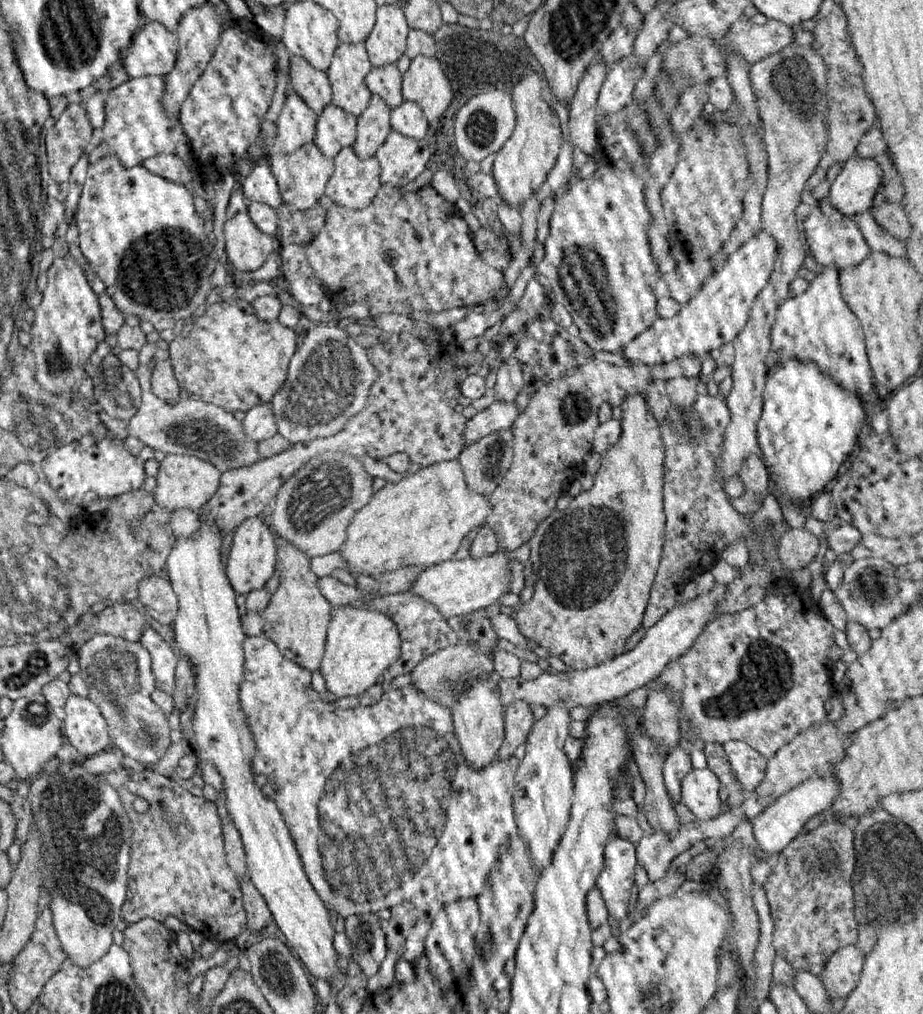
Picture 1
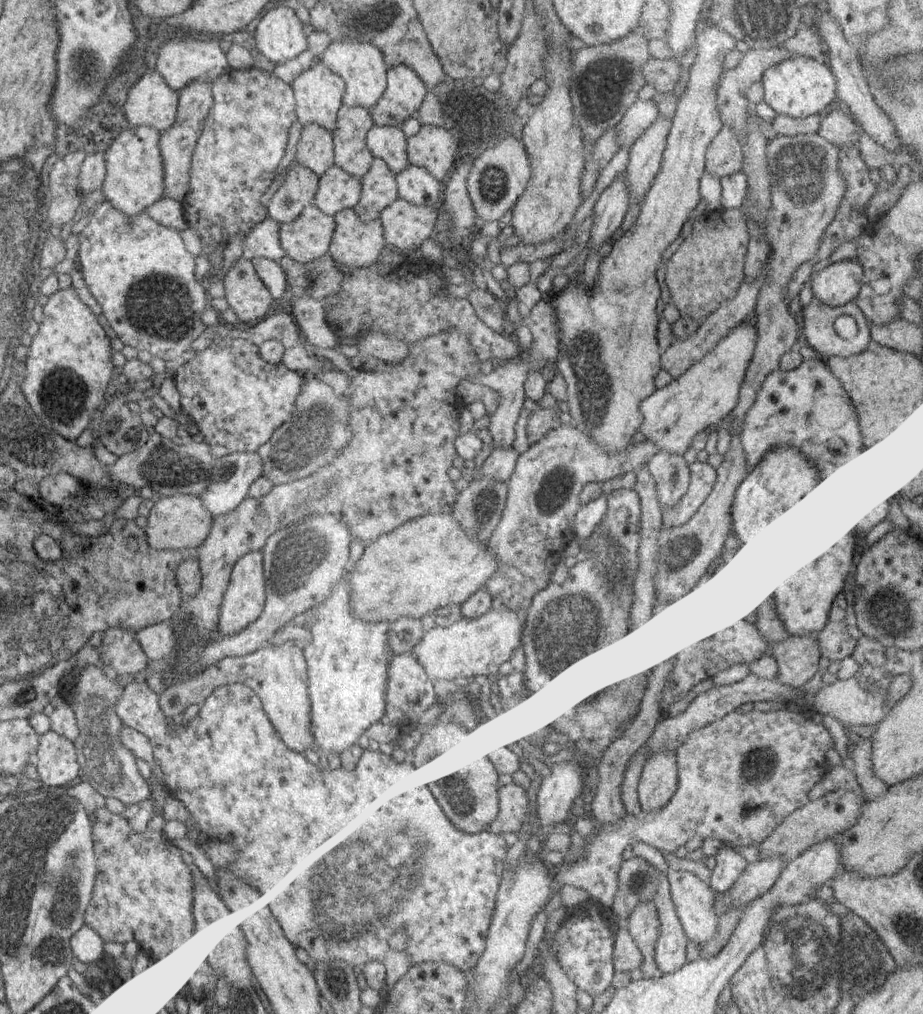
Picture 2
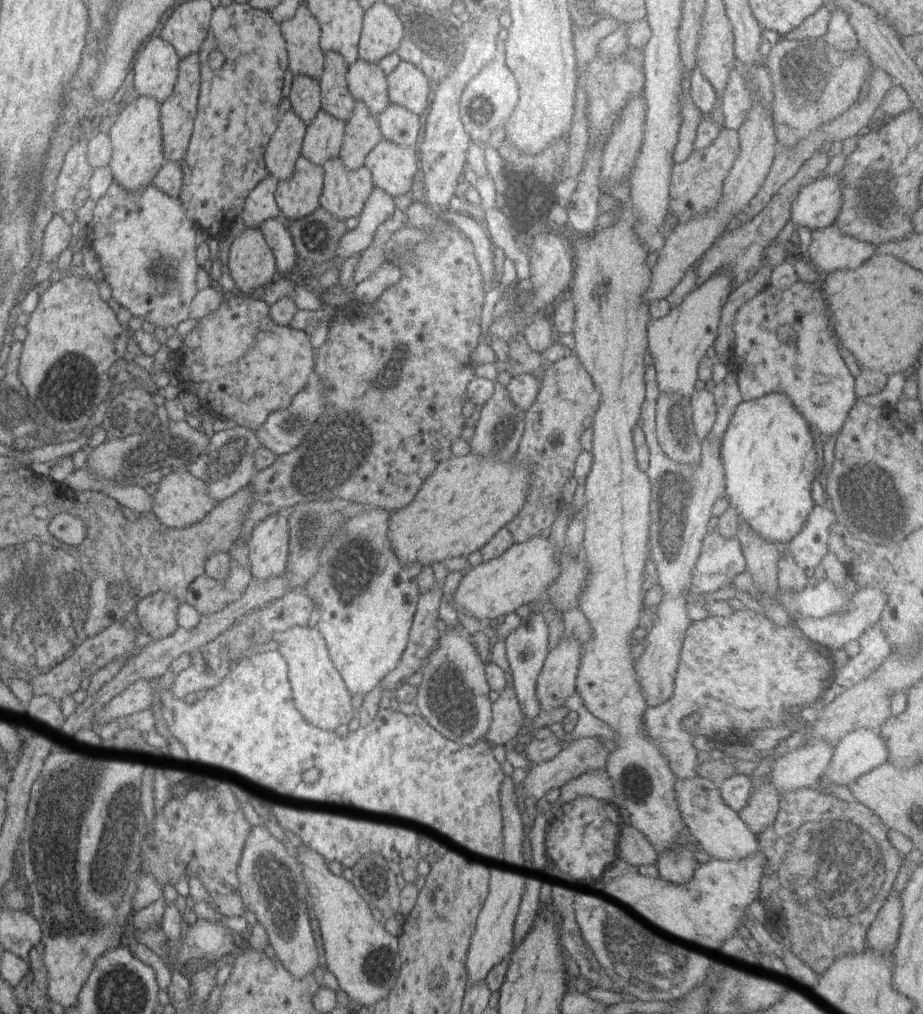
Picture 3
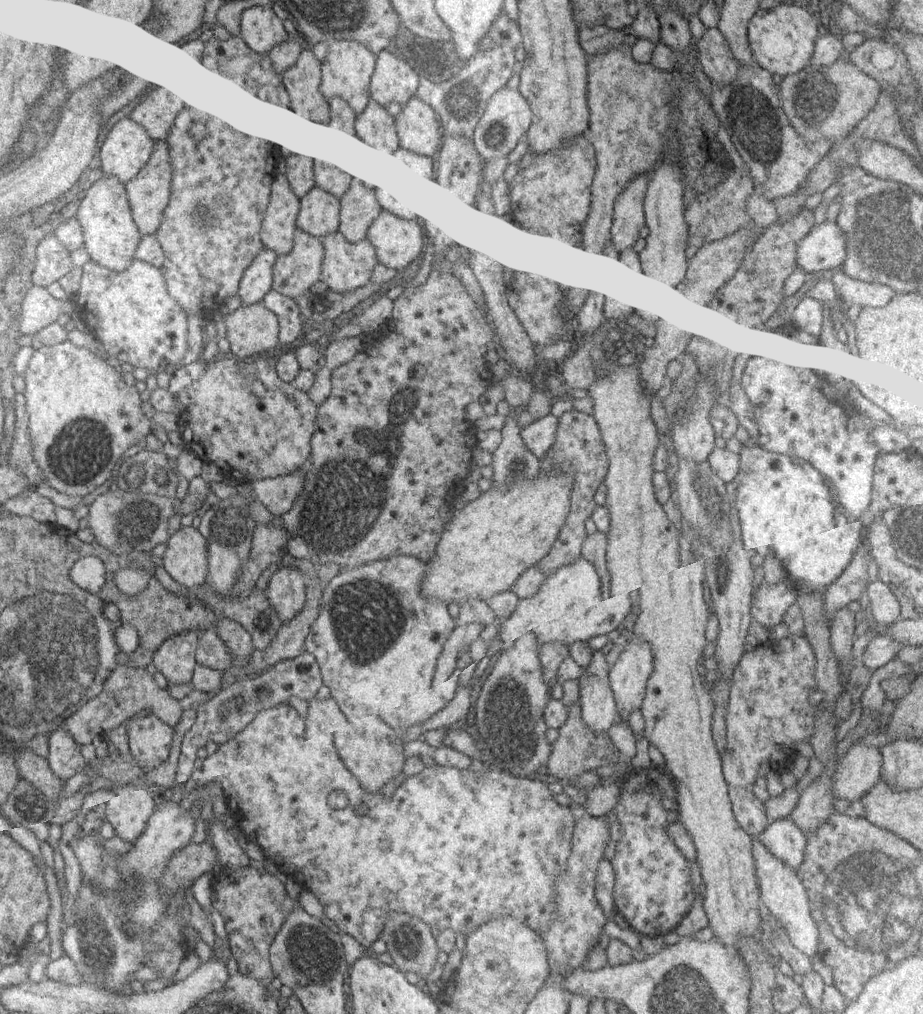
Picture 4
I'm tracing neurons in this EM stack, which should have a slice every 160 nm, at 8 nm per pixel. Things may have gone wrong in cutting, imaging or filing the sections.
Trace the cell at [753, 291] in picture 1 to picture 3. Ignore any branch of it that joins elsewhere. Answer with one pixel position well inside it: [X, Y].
[679, 341]

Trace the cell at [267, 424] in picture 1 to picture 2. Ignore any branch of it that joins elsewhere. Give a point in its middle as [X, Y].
[232, 475]

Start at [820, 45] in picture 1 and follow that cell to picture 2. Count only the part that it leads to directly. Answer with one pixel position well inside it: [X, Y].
[848, 223]

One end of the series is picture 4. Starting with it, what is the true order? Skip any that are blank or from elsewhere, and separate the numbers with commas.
4, 3, 2, 1

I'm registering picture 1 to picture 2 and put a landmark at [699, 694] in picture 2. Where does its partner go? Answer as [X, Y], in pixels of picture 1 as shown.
[698, 593]

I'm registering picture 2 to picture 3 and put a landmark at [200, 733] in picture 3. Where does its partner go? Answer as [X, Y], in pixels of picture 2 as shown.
[175, 756]

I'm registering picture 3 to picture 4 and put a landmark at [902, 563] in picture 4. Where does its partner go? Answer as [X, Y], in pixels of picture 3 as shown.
[852, 536]

